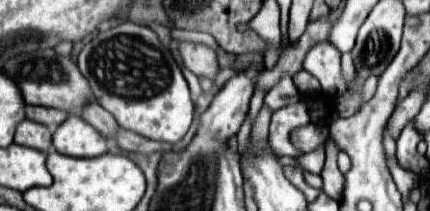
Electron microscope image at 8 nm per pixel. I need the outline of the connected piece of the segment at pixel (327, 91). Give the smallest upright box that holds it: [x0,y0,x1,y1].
[303,43,347,97]

